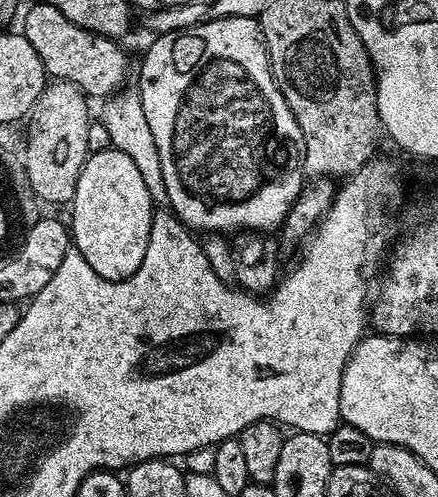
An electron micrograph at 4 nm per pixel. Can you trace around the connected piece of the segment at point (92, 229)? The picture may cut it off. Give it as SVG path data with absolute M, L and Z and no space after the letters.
M113 148L90 154L76 180L72 209L68 217L72 246L88 260L92 272L113 282L131 278L146 255L156 209L132 159Z

